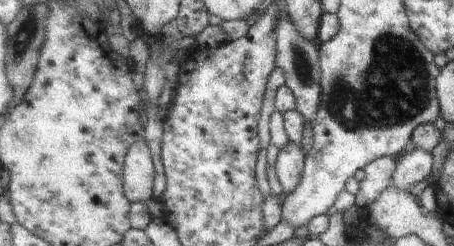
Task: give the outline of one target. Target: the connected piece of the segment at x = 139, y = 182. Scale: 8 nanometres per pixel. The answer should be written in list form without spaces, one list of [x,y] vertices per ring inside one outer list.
[[[146,138],[135,141],[124,164],[124,193],[132,203],[146,203],[155,197],[155,160]]]

